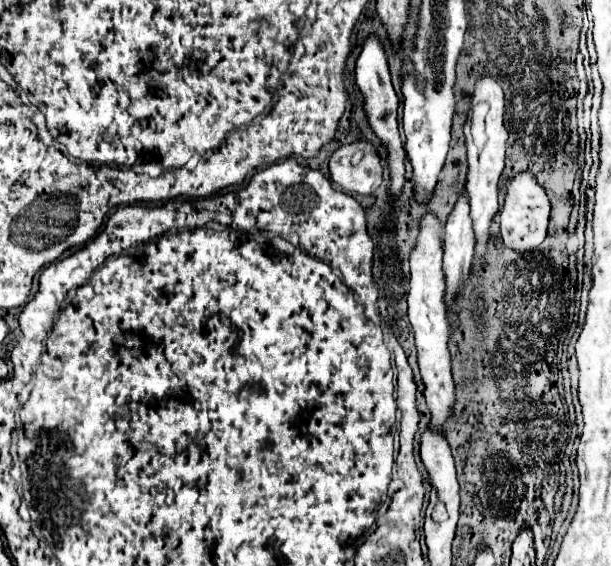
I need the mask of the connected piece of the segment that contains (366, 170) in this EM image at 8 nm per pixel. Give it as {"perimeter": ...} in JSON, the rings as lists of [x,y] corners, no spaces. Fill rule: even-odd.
{"perimeter":[[[366,140],[338,148],[330,158],[330,176],[344,192],[372,194],[382,184],[380,150]]]}

